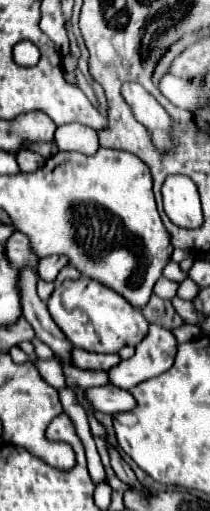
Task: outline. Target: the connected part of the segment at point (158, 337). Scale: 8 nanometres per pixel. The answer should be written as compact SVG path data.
M149 325L149 333L135 347L135 355L107 371L109 383L119 389L129 389L143 379L151 379L153 375L167 371L175 359L175 347L177 341L171 331Z

